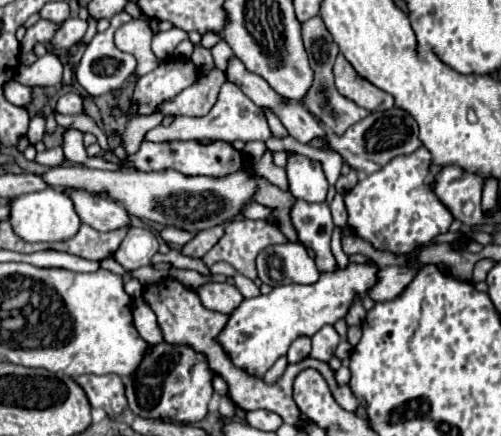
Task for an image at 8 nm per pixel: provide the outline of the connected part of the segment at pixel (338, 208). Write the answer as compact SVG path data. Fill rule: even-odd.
M336 194L332 204L330 204L330 210L332 210L332 218L334 218L334 224L344 228L346 226L346 206L344 206L344 200L342 200L342 194Z

